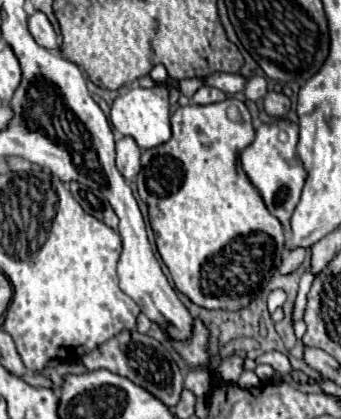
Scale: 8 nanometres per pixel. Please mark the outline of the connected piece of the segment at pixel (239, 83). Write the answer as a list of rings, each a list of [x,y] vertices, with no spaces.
[[[216,72],[212,76],[206,78],[208,86],[214,86],[218,90],[224,90],[226,94],[236,94],[242,92],[246,86],[246,78],[242,74],[224,74],[224,72]]]

